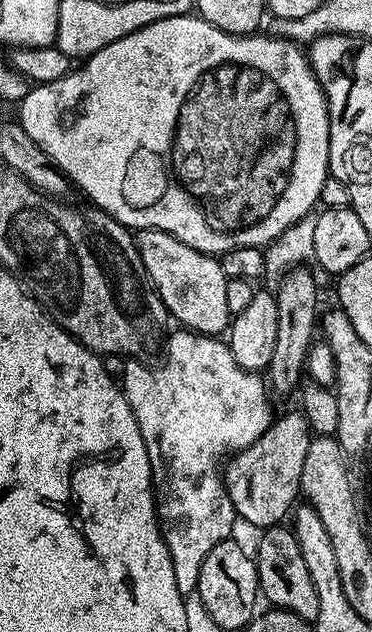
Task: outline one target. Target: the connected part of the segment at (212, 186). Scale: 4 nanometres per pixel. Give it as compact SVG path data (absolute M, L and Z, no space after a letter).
M181 16L179 18L167 18L166 20L158 20L154 24L146 24L146 28L130 32L130 36L122 36L122 40L114 40L114 44L106 44L106 48L102 48L97 54L92 55L83 64L73 69L64 78L59 78L47 84L36 84L28 91L28 95L24 97L18 104L18 121L20 126L28 133L30 140L34 140L34 144L38 144L38 148L42 148L52 157L52 161L56 163L58 169L67 177L69 183L78 185L84 189L84 194L88 197L87 201L91 205L105 210L107 214L118 219L123 226L135 228L136 230L165 230L167 234L173 234L178 240L182 240L186 244L190 244L195 250L207 251L208 237L216 238L219 234L232 234L228 238L228 246L237 248L245 243L246 238L243 238L240 233L243 230L252 230L251 241L256 244L268 244L280 237L283 231L295 224L300 217L314 210L317 203L320 202L320 192L322 190L322 181L329 176L328 169L328 114L327 106L324 100L324 92L320 88L320 81L317 80L312 72L309 59L306 57L299 45L295 42L287 41L279 36L271 36L272 38L260 38L261 36L237 36L228 34L224 30L218 29L214 24L210 24L205 18L199 16Z

